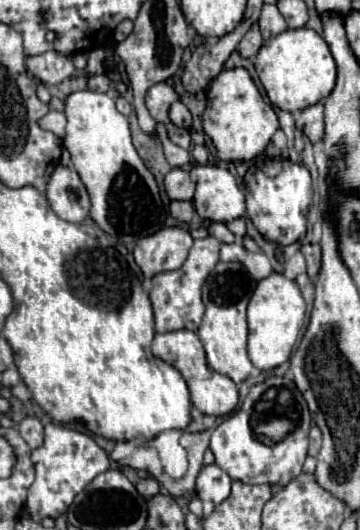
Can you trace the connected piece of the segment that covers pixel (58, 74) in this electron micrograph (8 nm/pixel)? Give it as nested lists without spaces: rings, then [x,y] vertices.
[[[54,50],[38,54],[38,56],[26,56],[26,68],[28,72],[38,78],[42,84],[60,84],[62,80],[70,78],[74,72],[74,64],[70,56],[62,56]]]

